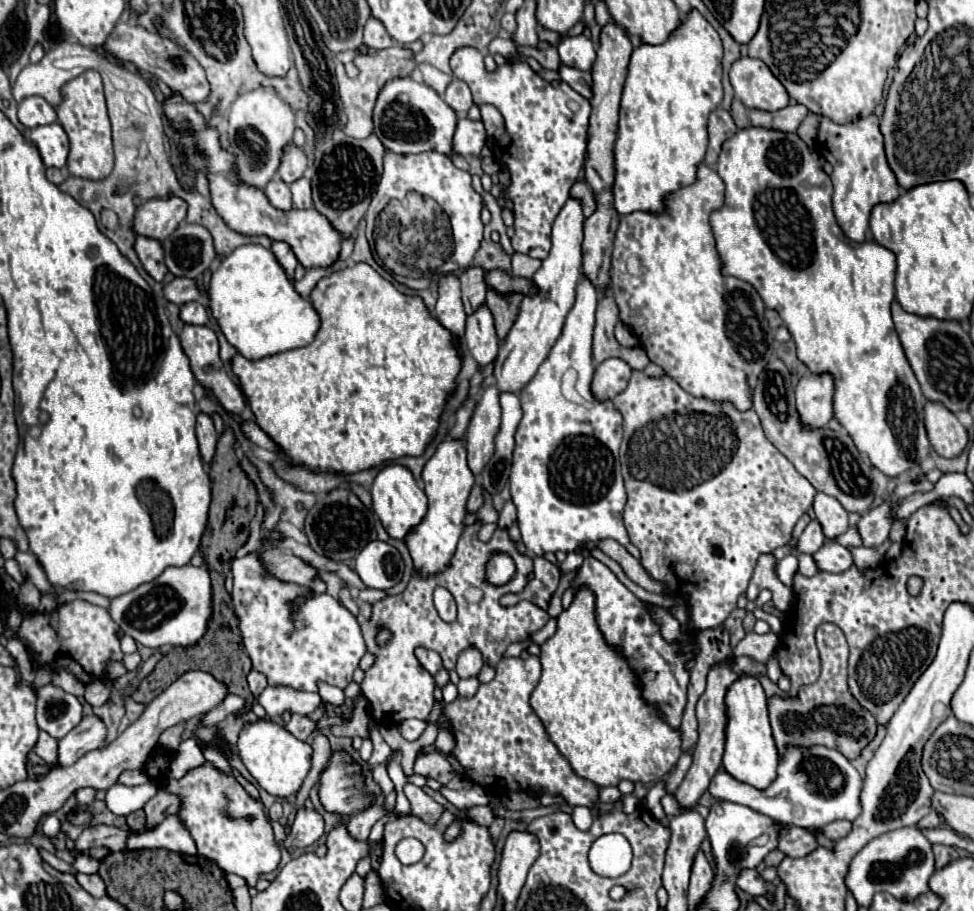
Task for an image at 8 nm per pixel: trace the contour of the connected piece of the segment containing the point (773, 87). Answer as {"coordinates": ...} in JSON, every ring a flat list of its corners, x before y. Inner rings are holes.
{"coordinates":[[741,57,733,63,729,77,735,89,735,97,743,101,747,109,779,111,789,105,785,87,773,77,763,61]]}

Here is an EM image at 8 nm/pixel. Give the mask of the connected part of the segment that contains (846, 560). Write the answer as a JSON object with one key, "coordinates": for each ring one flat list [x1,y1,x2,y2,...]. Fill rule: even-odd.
{"coordinates":[[825,541,823,547,813,553,813,559,821,571,829,571,829,573,841,573,849,569,849,565,853,565,849,549,845,549,835,541]]}

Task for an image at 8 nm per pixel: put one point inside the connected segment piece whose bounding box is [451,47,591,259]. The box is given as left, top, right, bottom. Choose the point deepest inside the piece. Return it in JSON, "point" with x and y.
{"point":[545,141]}

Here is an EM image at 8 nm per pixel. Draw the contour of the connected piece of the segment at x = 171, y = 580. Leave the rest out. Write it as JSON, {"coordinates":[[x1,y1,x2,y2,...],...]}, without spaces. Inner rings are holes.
{"coordinates":[[167,567,151,583,111,599,107,611,119,629,131,635,137,643,159,649,161,645,193,645,197,643,209,621,211,609,211,579,205,567]]}

